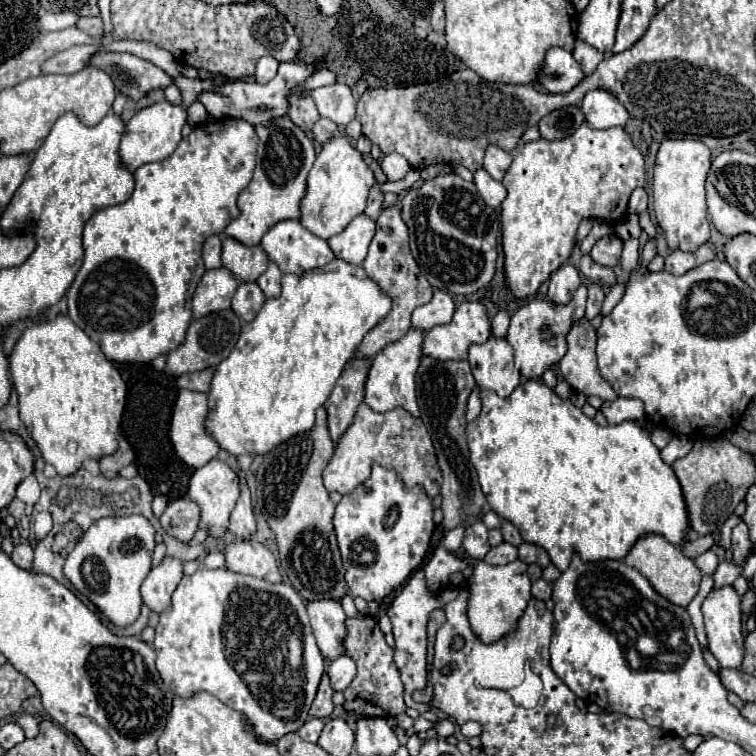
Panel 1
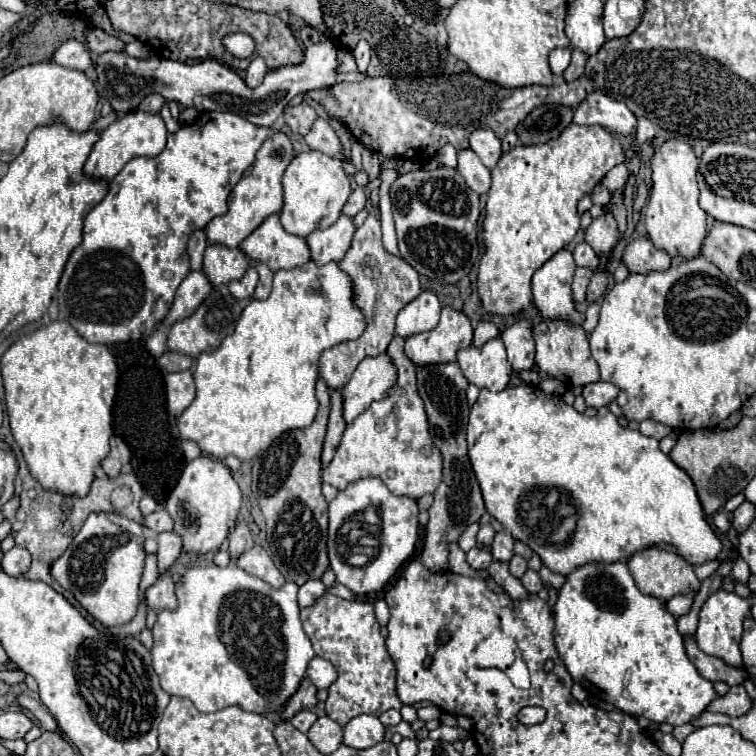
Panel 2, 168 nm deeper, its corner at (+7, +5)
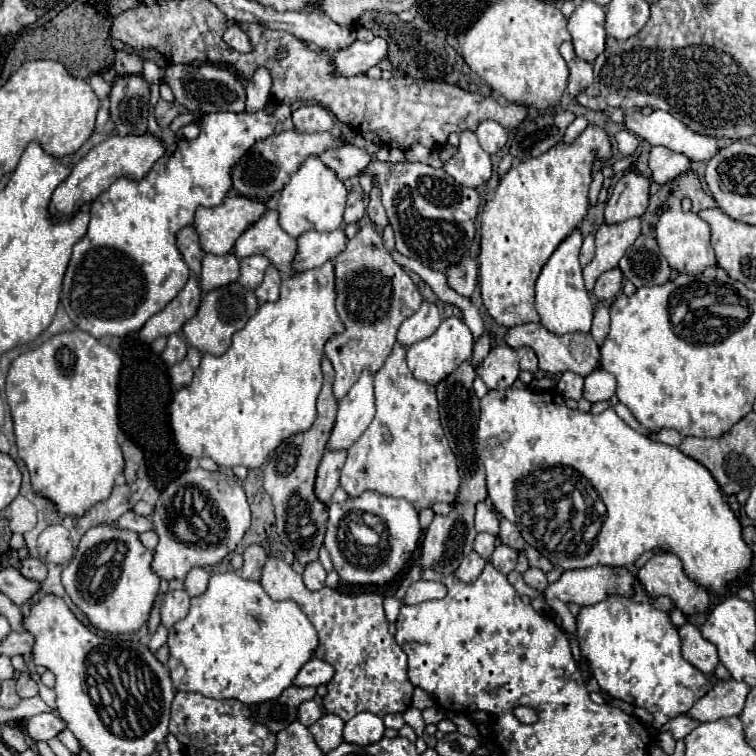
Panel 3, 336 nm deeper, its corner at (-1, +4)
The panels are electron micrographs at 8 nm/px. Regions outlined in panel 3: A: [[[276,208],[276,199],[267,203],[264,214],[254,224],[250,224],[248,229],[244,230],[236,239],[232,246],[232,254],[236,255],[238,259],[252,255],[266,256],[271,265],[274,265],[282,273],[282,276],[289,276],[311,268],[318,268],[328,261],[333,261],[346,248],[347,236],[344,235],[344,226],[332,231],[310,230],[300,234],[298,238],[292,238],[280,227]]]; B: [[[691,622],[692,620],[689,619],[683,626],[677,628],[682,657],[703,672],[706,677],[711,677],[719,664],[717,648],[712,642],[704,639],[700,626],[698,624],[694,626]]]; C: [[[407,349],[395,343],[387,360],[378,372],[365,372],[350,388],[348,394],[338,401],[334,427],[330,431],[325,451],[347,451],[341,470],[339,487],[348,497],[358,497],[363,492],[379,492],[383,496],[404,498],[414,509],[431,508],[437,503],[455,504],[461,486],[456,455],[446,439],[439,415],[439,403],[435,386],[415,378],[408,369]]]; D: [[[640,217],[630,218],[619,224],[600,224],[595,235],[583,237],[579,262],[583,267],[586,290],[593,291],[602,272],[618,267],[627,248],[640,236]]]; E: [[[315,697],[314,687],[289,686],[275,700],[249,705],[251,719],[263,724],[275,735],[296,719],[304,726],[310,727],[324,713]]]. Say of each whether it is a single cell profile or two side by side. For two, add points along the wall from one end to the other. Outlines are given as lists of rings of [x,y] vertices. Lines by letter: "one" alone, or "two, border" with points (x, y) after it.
A: two, border (296, 238), (295, 254), (291, 260), (293, 273)
B: one
C: two, border (373, 375), (374, 415), (364, 431), (347, 450)
D: two, border (595, 235), (594, 256), (583, 267)
E: two, border (314, 699), (306, 699), (297, 708), (297, 718)

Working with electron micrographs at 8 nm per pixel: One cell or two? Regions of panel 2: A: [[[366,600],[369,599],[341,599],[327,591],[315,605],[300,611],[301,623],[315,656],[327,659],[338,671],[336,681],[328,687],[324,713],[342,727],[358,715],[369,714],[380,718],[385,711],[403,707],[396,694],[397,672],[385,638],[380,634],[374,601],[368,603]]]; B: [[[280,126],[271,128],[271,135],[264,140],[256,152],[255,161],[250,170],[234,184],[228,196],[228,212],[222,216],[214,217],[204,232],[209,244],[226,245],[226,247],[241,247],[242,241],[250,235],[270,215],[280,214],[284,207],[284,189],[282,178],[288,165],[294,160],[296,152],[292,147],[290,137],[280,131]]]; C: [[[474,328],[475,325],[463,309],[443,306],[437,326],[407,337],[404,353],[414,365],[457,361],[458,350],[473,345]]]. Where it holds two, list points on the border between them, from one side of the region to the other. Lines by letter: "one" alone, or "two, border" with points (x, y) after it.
A: one
B: one
C: one

